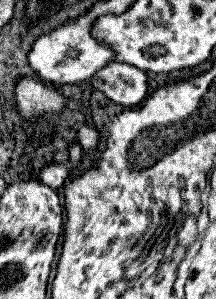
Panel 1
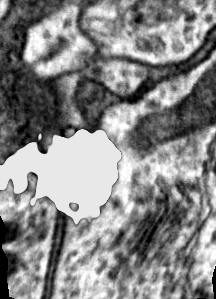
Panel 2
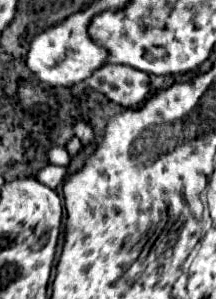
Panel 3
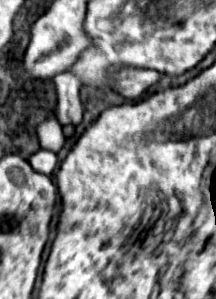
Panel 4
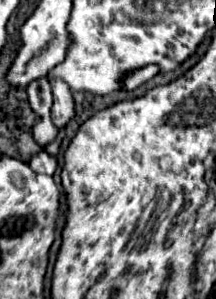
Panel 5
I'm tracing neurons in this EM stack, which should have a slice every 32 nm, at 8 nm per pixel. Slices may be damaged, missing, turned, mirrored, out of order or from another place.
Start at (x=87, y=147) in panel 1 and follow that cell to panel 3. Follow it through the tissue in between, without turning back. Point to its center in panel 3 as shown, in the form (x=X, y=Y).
(x=82, y=131)

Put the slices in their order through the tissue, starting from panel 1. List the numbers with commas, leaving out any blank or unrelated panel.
1, 3, 2, 4, 5

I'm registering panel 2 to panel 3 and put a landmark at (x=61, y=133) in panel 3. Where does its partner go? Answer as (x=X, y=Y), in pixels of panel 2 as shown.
(x=58, y=124)

